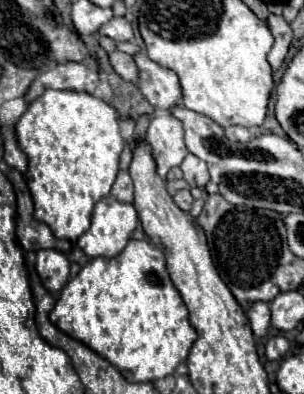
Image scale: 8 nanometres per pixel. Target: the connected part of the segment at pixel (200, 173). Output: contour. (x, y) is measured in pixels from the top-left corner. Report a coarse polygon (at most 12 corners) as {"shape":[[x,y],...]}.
{"shape":[[194,154],[182,162],[184,180],[204,188],[210,180],[208,166]]}

